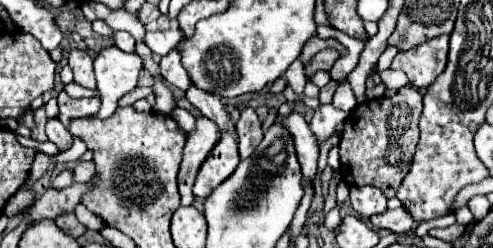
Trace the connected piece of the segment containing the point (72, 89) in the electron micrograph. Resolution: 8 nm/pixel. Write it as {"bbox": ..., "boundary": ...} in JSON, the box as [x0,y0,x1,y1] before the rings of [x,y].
{"bbox":[64,81,99,99],"boundary":[[[74,81],[72,83],[65,85],[64,89],[71,98],[75,99],[90,98],[96,95],[99,96],[99,92],[97,90],[84,88]]]}

